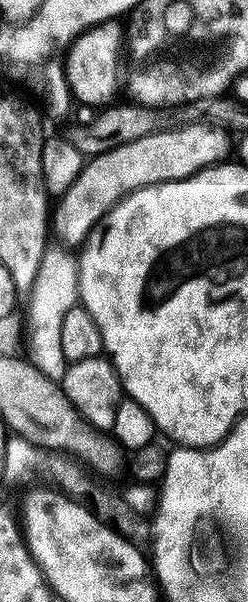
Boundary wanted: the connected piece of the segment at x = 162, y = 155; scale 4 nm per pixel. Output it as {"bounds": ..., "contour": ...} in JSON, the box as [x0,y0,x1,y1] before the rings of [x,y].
{"bounds":[57,122,220,246],"contour":[[[200,122],[186,124],[184,128],[171,128],[167,132],[156,130],[145,138],[125,142],[100,156],[90,157],[77,182],[73,182],[73,186],[69,186],[64,196],[57,200],[59,224],[62,234],[69,240],[67,242],[73,246],[82,245],[99,219],[130,192],[164,184],[166,180],[184,180],[202,168],[220,163],[219,126],[215,122]]]}

